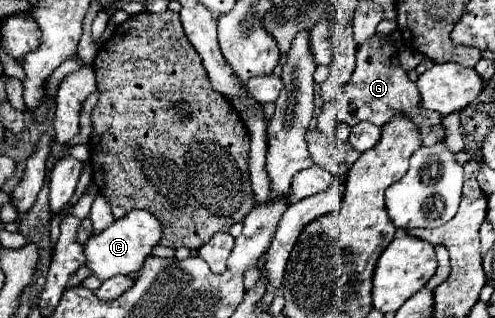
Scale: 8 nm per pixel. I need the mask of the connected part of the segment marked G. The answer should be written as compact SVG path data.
M373 35L361 51L357 51L357 67L349 79L349 83L341 89L341 99L339 99L339 119L345 121L347 125L355 125L359 121L371 121L377 127L385 125L393 113L401 111L405 113L419 129L423 137L423 145L431 147L439 143L445 135L443 129L443 115L437 111L427 111L421 109L421 93L413 81L409 81L407 73L399 65L397 49L387 41L385 35Z

